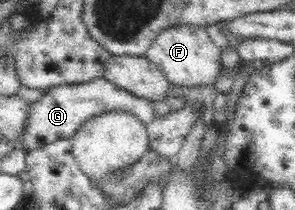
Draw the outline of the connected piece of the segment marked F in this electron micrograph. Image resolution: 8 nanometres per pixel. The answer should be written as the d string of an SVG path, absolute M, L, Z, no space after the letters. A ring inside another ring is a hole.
M175 26L159 34L144 55L167 79L167 85L179 86L189 90L196 87L216 89L219 76L225 66L221 61L221 50L212 42L205 29L193 29L191 26Z

